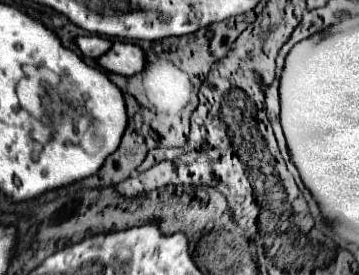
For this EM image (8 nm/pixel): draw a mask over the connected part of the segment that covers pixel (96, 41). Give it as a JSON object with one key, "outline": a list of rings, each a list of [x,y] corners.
{"outline":[[[80,36],[80,38],[76,38],[76,44],[78,44],[78,50],[82,52],[82,56],[94,58],[94,60],[100,58],[102,54],[106,54],[112,46],[112,42],[102,36]]]}

